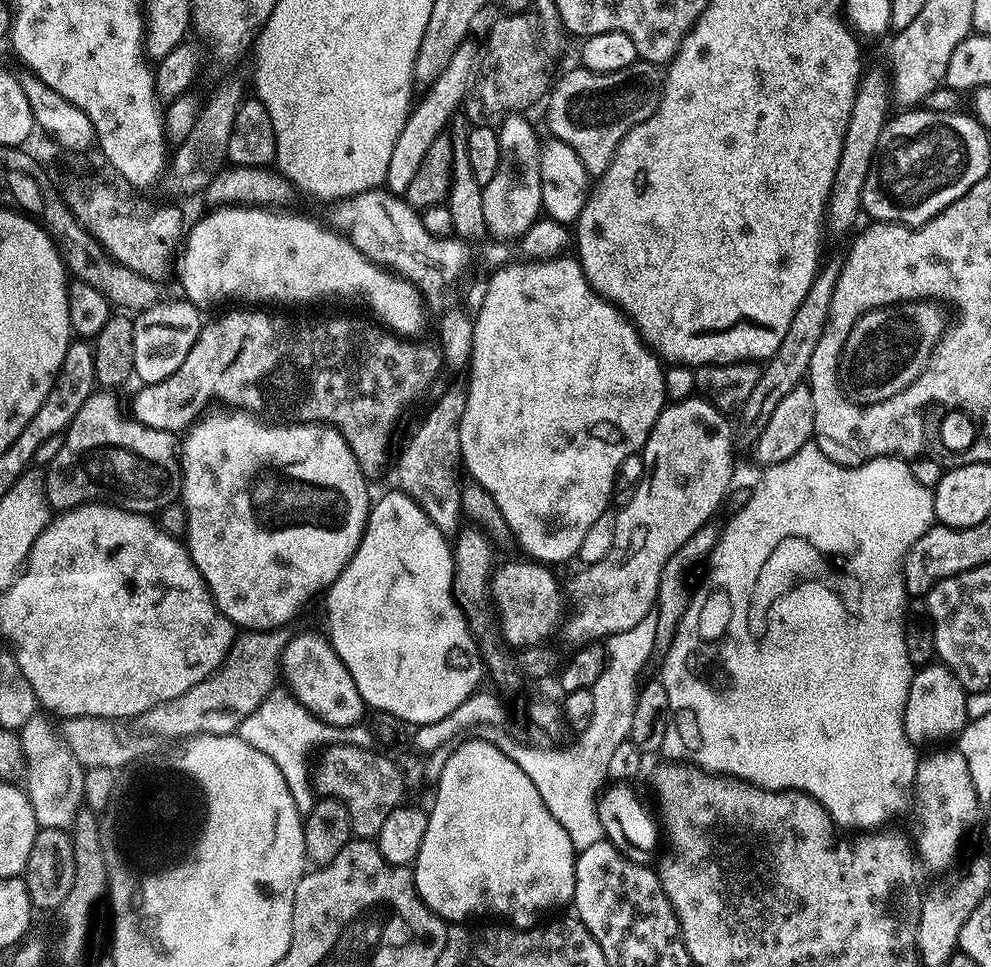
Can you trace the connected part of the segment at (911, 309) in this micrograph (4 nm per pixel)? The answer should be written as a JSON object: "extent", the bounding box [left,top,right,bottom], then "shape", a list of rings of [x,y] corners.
{"extent":[840,299,946,404],"shape":[[[931,299],[901,300],[898,304],[886,304],[881,308],[870,310],[850,330],[840,355],[840,387],[857,404],[877,404],[886,398],[894,398],[906,386],[913,384],[926,370],[932,357],[932,351],[946,333],[944,312],[939,303]]]}

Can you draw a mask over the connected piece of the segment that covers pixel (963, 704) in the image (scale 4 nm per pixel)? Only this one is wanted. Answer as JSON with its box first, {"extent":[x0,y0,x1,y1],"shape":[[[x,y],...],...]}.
{"extent":[904,662,970,746],"shape":[[[929,662],[917,667],[908,682],[908,697],[904,711],[904,729],[908,739],[917,746],[932,744],[935,740],[948,742],[959,737],[970,719],[968,713],[969,693],[958,682],[955,673],[941,662]]]}

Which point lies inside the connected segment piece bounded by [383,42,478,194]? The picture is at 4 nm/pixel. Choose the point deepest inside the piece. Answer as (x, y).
(429, 117)

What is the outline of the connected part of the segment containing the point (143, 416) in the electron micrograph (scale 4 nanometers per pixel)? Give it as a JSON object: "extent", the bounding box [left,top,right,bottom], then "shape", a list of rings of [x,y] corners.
{"extent":[131,310,442,478],"shape":[[[232,310],[236,312],[228,312],[225,316],[217,318],[213,324],[205,323],[201,327],[198,338],[194,342],[194,346],[190,346],[190,354],[186,354],[186,359],[182,361],[182,366],[178,366],[178,370],[174,370],[174,374],[170,374],[170,378],[166,378],[162,382],[154,382],[153,384],[143,385],[139,390],[140,393],[132,400],[131,415],[140,424],[146,425],[154,430],[166,430],[173,434],[183,433],[192,427],[197,418],[209,407],[208,402],[218,396],[222,400],[226,400],[227,405],[237,406],[244,410],[253,410],[260,412],[265,408],[268,412],[281,412],[281,417],[295,418],[300,422],[325,422],[333,427],[339,428],[340,433],[346,438],[348,445],[351,446],[353,454],[360,462],[360,469],[364,472],[365,477],[373,478],[384,468],[384,463],[388,460],[388,447],[392,444],[392,431],[396,428],[396,423],[400,420],[400,415],[407,410],[412,404],[412,399],[416,394],[442,369],[442,357],[439,347],[428,344],[416,344],[412,338],[389,338],[387,335],[380,336],[375,340],[372,336],[356,336],[356,324],[348,316],[336,316],[333,320],[316,320],[313,324],[299,324],[296,320],[287,320],[284,316],[271,316],[268,310]]]}

